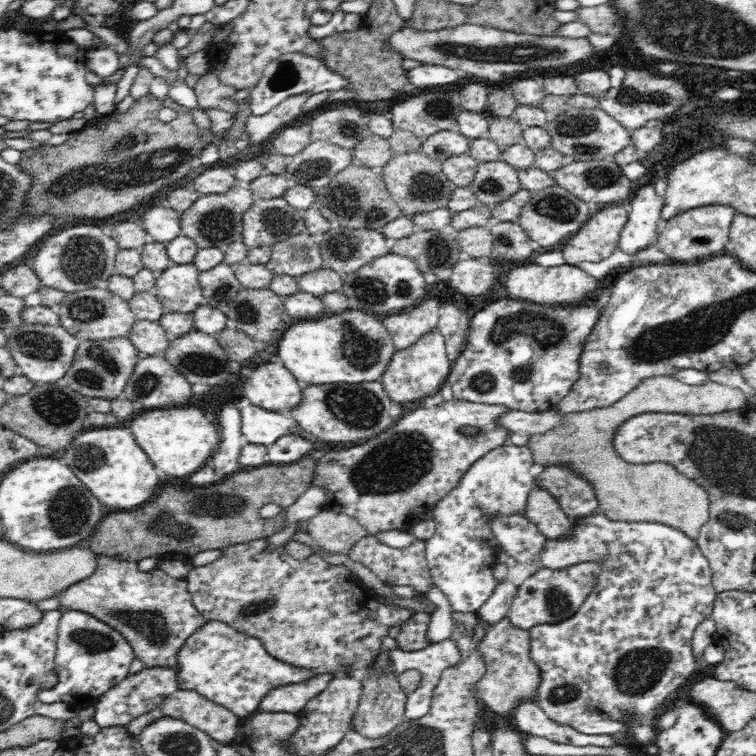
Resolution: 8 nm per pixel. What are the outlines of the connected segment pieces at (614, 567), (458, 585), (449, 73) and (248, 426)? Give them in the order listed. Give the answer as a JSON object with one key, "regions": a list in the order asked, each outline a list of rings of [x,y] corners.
{"regions":[[[[599,512],[572,520],[570,532],[559,539],[548,539],[539,558],[541,559],[541,566],[552,570],[563,569],[581,562],[597,562],[604,574],[599,578],[597,587],[586,597],[578,612],[575,612],[570,618],[554,624],[539,624],[529,630],[530,658],[539,668],[541,678],[533,702],[543,710],[550,720],[571,726],[582,734],[613,735],[616,732],[624,732],[632,735],[633,742],[638,745],[654,748],[652,744],[655,744],[657,734],[660,732],[655,727],[657,721],[664,712],[671,709],[666,708],[666,700],[670,700],[670,694],[674,694],[676,688],[684,686],[688,682],[688,678],[692,678],[699,665],[693,655],[692,635],[700,622],[712,614],[713,604],[717,597],[717,592],[712,585],[713,573],[708,559],[700,550],[696,540],[676,527],[659,522],[614,521]]],[[[510,443],[498,446],[498,449],[490,450],[483,458],[476,460],[460,478],[458,485],[434,506],[432,516],[435,533],[432,538],[425,541],[425,557],[433,583],[448,597],[454,611],[476,614],[477,618],[490,625],[498,624],[507,616],[519,588],[509,579],[497,582],[493,576],[500,549],[489,527],[489,519],[498,514],[503,516],[524,514],[530,491],[536,486],[536,480],[530,474],[530,468],[534,464],[532,451],[527,446],[514,446]]],[[[435,64],[421,65],[407,70],[409,83],[415,88],[427,88],[432,86],[444,86],[445,84],[456,84],[468,74],[462,69],[452,69]]],[[[249,405],[240,410],[242,434],[248,443],[270,446],[278,438],[290,435],[294,428],[292,418],[283,412],[269,411],[256,405]]]]}

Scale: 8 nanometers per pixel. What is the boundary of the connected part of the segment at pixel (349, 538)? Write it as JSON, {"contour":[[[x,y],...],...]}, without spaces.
{"contour":[[[321,511],[306,523],[310,536],[330,554],[347,552],[350,546],[367,535],[367,530],[354,518],[333,511]]]}

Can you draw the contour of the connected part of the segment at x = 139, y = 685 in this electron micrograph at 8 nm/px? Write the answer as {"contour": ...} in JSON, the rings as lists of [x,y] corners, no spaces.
{"contour":[[[146,667],[135,674],[129,674],[122,682],[101,694],[93,703],[94,722],[102,729],[110,726],[127,726],[132,720],[150,712],[165,698],[176,692],[177,674],[170,667]]]}

